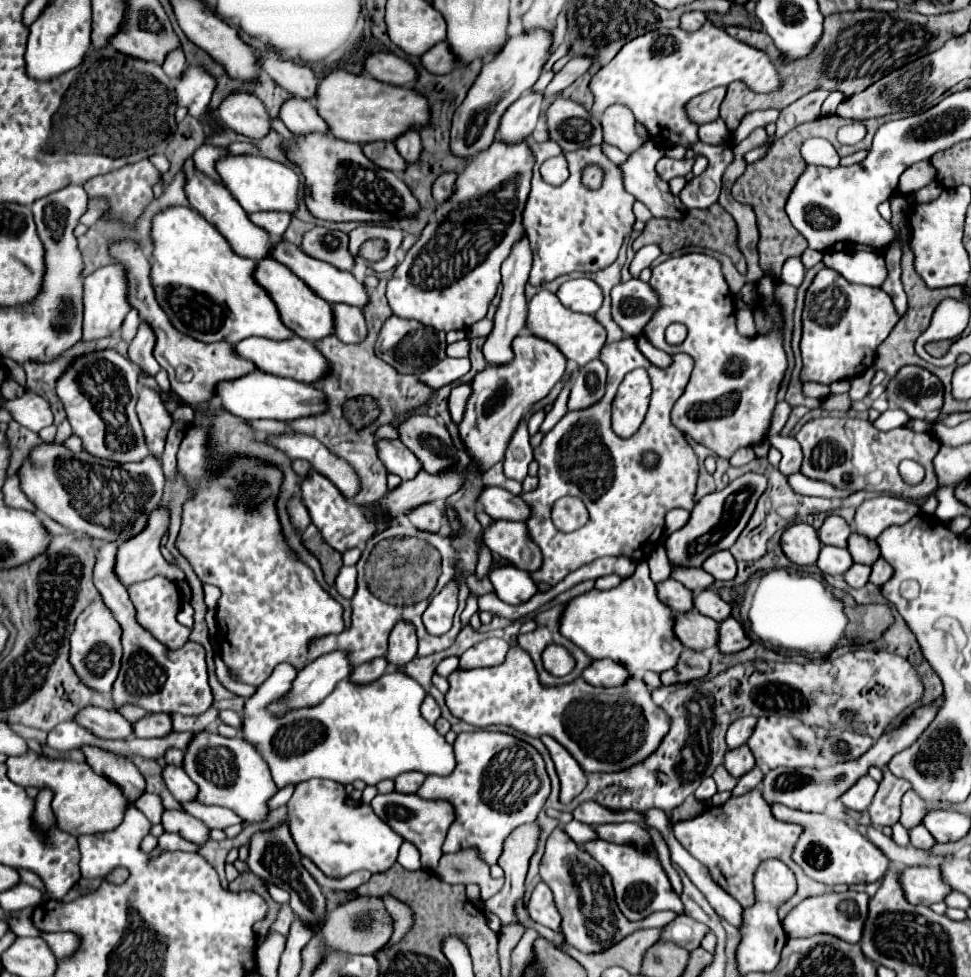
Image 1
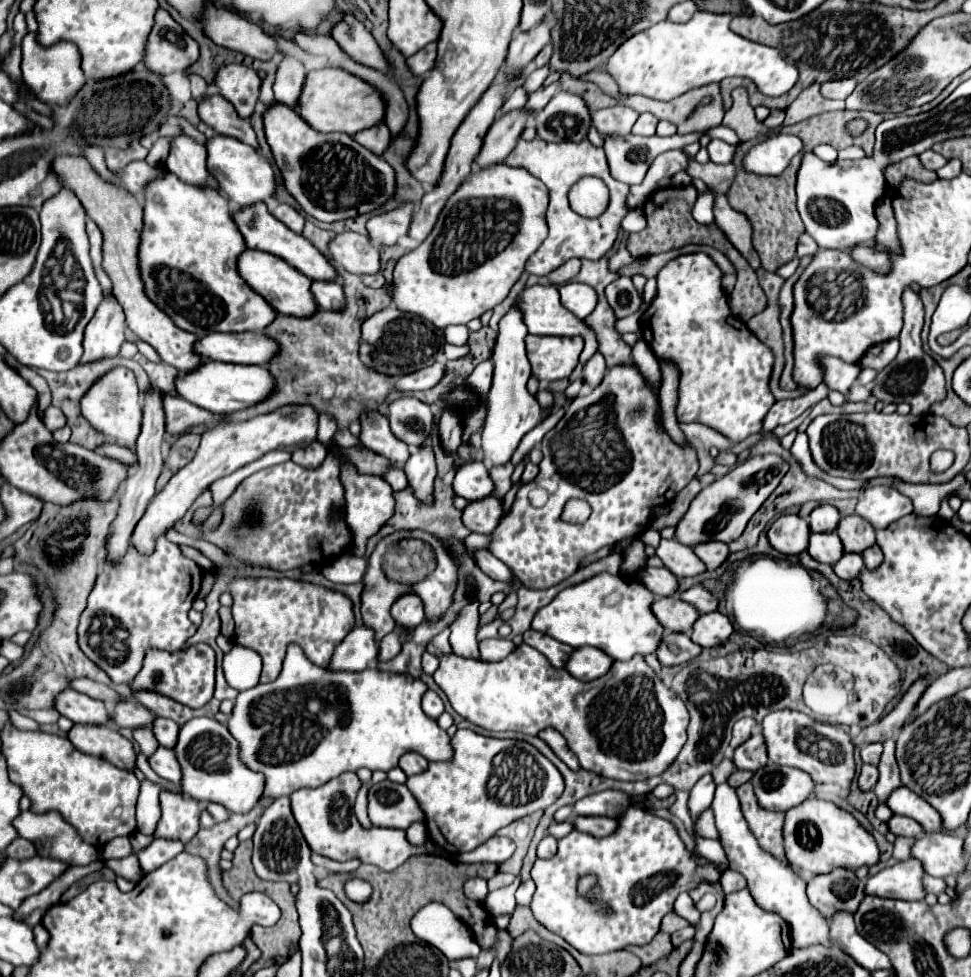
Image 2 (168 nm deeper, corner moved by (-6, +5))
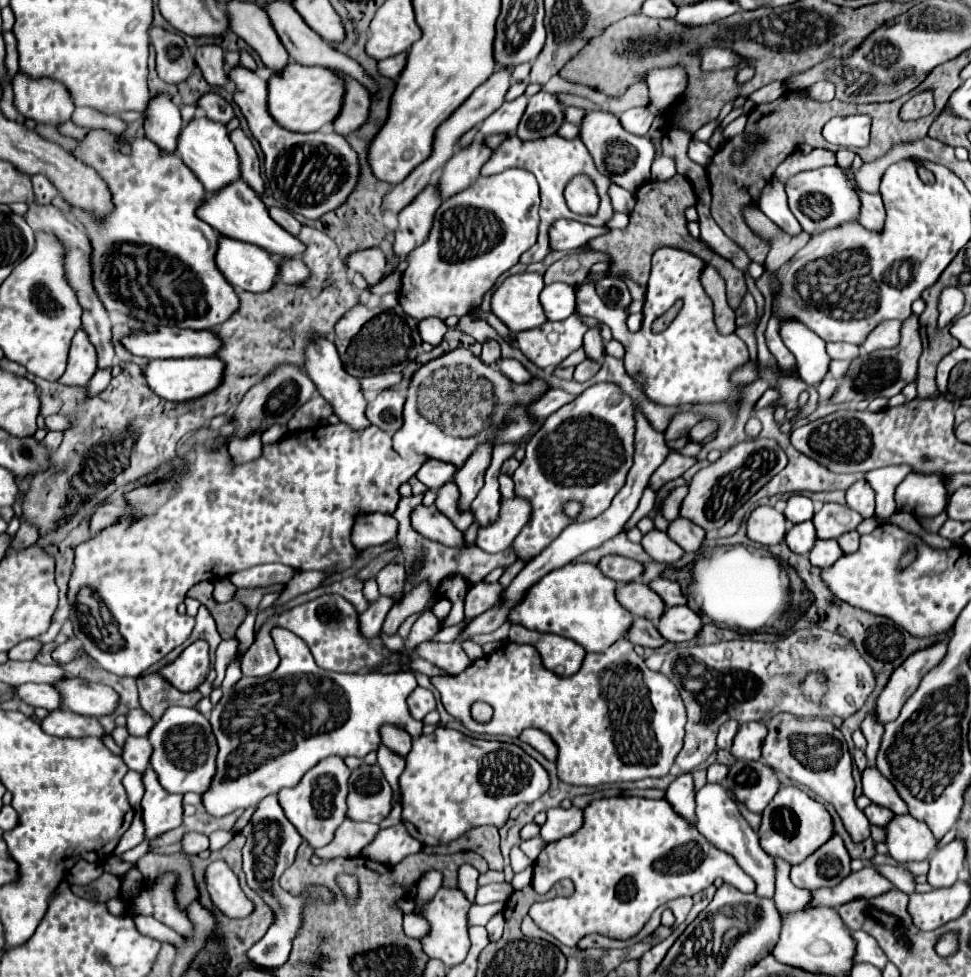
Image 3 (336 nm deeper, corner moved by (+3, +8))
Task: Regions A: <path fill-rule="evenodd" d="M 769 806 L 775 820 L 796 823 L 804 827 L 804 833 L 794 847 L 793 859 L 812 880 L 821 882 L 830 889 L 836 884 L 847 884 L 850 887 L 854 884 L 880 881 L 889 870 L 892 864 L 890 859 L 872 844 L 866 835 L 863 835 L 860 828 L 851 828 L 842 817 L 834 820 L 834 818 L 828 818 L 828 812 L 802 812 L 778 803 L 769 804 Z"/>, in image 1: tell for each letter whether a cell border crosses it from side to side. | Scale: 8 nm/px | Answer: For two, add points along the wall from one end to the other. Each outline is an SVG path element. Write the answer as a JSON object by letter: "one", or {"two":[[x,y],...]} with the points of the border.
{"A":"one"}

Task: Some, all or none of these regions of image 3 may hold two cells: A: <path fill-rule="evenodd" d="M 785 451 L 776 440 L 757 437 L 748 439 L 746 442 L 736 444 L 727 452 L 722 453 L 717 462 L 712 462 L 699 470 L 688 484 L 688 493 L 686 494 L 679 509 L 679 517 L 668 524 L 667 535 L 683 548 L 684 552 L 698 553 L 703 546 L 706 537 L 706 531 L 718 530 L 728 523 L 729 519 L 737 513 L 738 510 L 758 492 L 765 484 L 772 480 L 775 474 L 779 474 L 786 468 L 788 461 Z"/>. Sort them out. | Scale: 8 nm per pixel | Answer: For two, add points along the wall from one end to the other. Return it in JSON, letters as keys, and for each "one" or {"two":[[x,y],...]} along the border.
{"A":{"two":[[679,517],[682,516],[706,530]]}}

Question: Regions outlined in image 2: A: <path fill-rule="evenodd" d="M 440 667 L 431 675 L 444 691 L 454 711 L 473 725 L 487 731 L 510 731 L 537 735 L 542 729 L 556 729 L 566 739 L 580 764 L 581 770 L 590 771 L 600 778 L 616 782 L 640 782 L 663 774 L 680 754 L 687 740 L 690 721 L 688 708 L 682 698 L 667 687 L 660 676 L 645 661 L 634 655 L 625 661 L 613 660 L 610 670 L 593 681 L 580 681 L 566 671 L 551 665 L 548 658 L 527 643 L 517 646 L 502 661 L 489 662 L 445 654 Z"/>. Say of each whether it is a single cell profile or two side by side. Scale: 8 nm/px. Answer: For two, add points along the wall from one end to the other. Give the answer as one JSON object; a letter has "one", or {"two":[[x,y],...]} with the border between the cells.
{"A":"one"}

